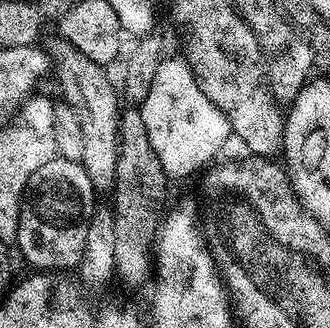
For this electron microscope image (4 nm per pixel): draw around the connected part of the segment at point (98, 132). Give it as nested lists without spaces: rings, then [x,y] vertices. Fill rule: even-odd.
[[[64,41],[58,44],[51,55],[55,60],[55,71],[58,71],[57,75],[61,78],[61,87],[65,90],[64,102],[69,103],[75,111],[80,131],[83,132],[83,155],[80,162],[87,169],[87,177],[91,177],[98,192],[112,192],[117,181],[118,121],[121,112],[120,105],[117,105],[117,91],[112,81],[104,75],[102,66],[93,63],[72,44]]]

